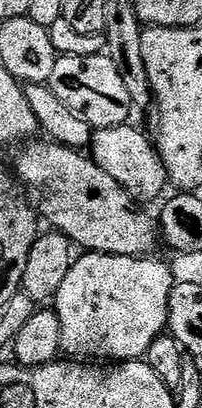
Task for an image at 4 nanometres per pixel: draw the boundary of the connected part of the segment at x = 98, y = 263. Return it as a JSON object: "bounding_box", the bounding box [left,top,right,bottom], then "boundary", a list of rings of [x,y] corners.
{"bounding_box":[53,253,177,361],"boundary":[[[83,253],[72,262],[69,274],[57,289],[53,300],[53,309],[61,321],[61,351],[64,356],[75,361],[139,361],[146,356],[149,345],[157,341],[160,335],[168,330],[167,318],[169,317],[169,297],[177,282],[176,276],[171,276],[171,271],[156,257],[140,257],[138,255],[101,255],[98,253]]]}

